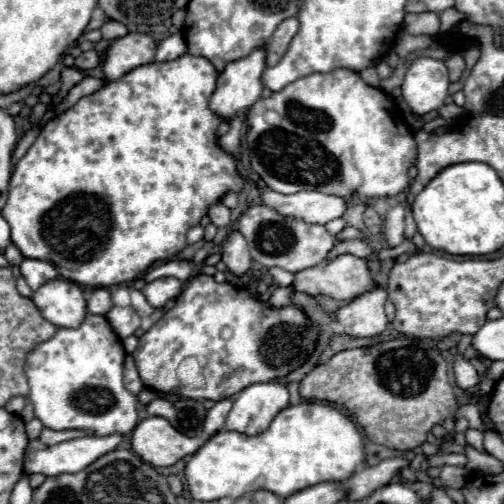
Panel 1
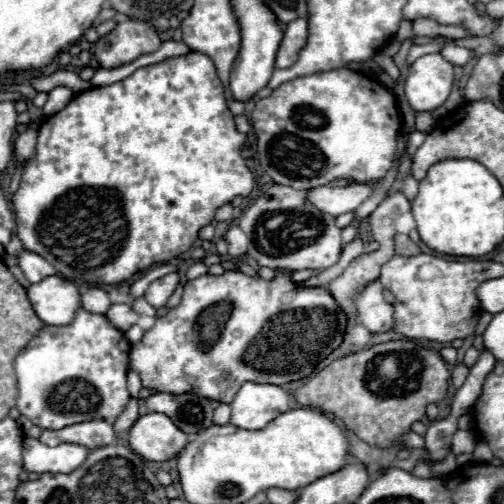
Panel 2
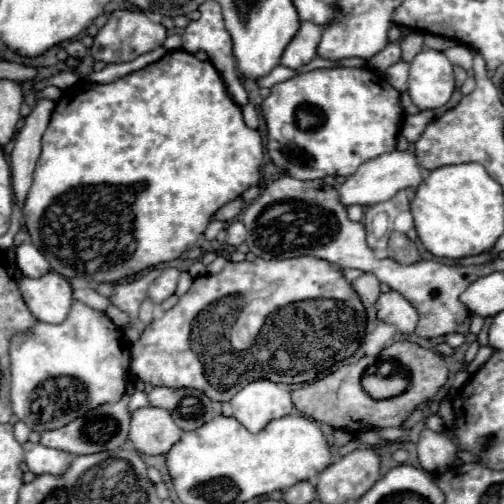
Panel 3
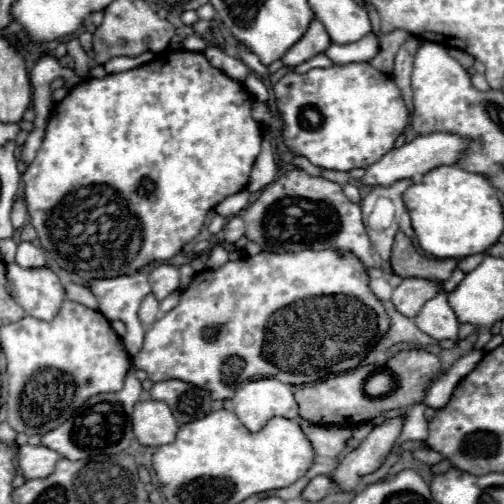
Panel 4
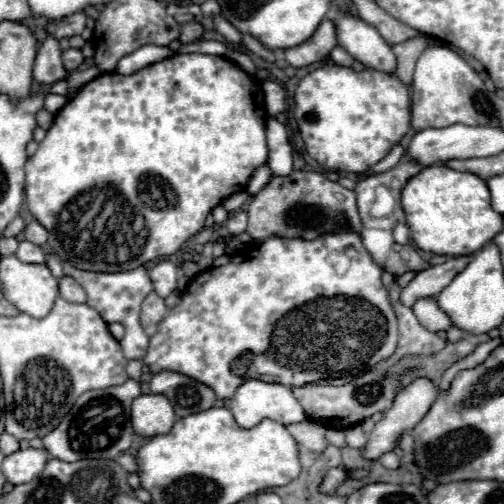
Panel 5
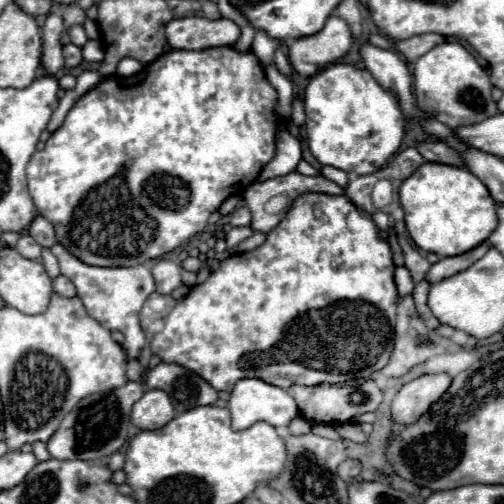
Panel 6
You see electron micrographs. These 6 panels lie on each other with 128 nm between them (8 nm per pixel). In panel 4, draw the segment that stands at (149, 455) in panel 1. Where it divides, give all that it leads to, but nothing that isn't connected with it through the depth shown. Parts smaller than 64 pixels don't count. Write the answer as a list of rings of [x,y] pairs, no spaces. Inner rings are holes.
[[[146,400],[134,406],[132,414],[134,436],[144,446],[162,446],[176,438],[178,422],[172,416],[168,404],[160,400]]]

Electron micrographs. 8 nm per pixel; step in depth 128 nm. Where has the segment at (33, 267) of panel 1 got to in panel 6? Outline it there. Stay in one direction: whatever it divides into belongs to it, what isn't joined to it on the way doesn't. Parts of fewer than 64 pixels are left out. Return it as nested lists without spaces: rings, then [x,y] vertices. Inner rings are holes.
[[[22,234],[22,236],[20,236],[20,240],[18,240],[18,244],[16,244],[16,252],[18,252],[18,254],[22,254],[24,258],[38,260],[38,258],[40,258],[42,248],[40,248],[40,244],[38,244],[30,234]]]

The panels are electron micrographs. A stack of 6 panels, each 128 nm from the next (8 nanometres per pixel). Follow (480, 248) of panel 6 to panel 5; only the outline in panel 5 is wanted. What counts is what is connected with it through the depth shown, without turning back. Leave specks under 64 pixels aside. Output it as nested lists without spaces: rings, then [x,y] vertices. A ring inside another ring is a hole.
[[[458,256],[458,258],[448,258],[444,264],[438,266],[430,266],[422,272],[416,274],[416,278],[402,290],[400,300],[402,304],[412,306],[418,298],[428,298],[428,296],[436,296],[442,288],[446,288],[452,278],[462,272],[468,262],[472,258],[470,256]]]

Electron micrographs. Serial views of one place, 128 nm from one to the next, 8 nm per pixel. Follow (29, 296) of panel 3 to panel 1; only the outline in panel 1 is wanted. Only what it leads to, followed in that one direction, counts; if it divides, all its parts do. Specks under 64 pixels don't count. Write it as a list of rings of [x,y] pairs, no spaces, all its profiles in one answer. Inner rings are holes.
[[[64,278],[42,284],[32,294],[32,302],[40,314],[58,328],[78,328],[86,316],[86,300],[82,288]]]

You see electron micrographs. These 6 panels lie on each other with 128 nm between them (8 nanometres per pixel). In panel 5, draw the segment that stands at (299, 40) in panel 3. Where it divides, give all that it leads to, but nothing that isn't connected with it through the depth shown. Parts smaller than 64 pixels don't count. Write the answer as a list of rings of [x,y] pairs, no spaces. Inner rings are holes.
[[[324,20],[310,40],[286,50],[286,62],[294,68],[304,68],[314,62],[326,60],[336,46],[338,46],[336,24],[332,20]]]

